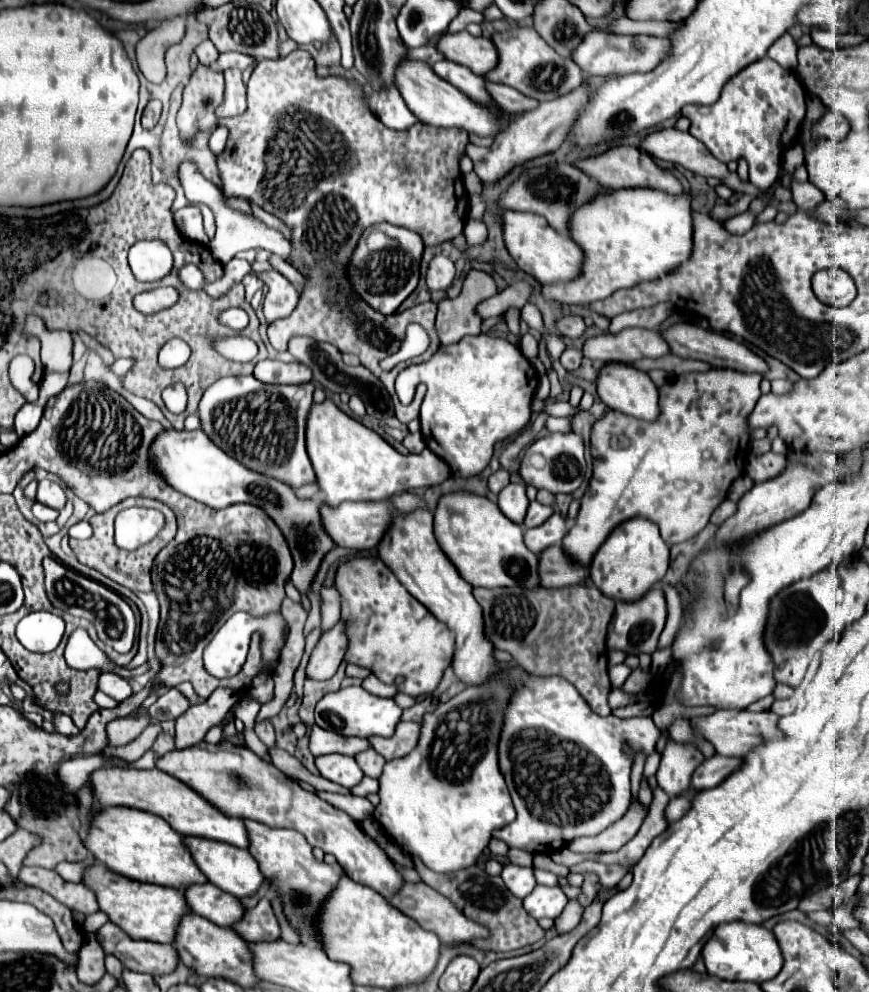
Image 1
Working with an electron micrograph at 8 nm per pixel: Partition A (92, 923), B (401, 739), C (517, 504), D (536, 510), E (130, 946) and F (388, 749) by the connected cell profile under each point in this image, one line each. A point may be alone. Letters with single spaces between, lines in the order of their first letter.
A
B F
C
D
E

